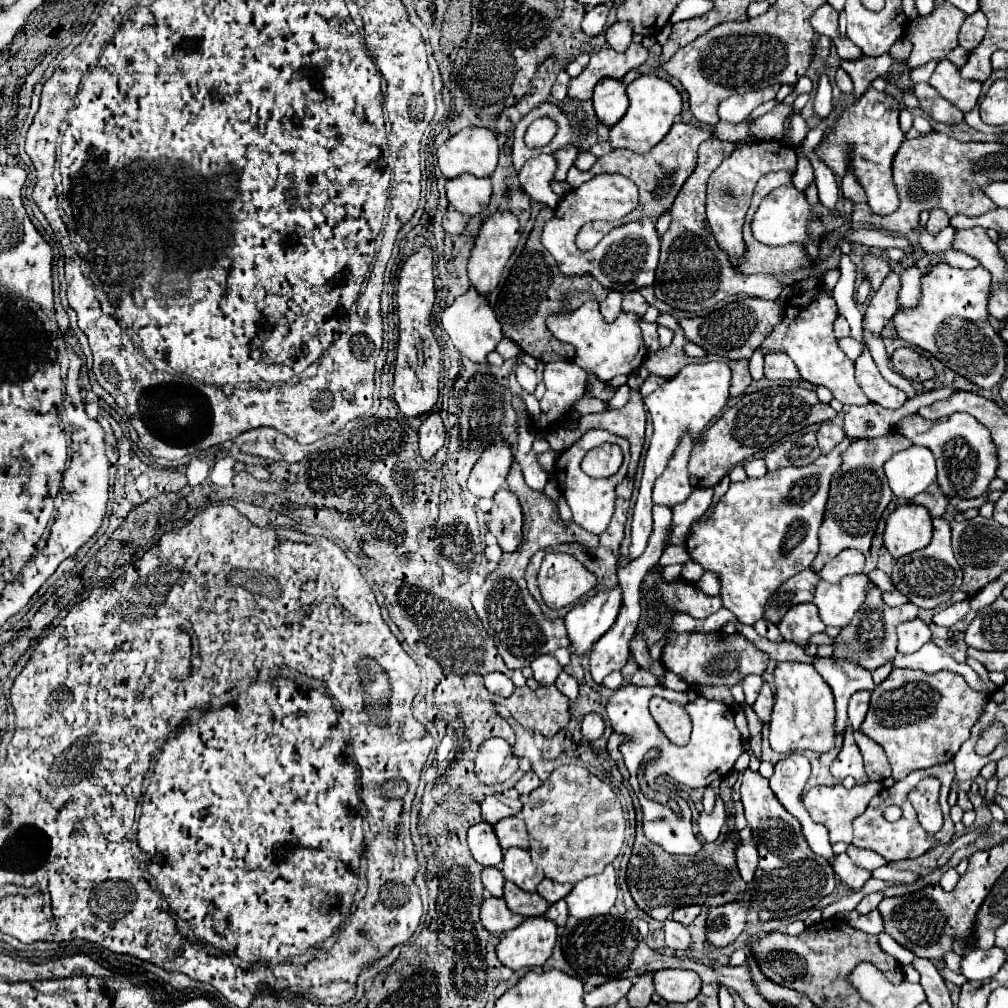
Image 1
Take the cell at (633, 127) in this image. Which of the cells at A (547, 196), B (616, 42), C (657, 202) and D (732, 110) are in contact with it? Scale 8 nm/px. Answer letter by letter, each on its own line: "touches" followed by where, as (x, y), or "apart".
A: apart
B: apart
C: touches (653, 147)
D: apart

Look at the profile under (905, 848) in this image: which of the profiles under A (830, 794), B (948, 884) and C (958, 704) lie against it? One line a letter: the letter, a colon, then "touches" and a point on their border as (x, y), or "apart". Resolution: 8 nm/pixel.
A: touches (862, 813)
B: apart
C: touches (924, 768)

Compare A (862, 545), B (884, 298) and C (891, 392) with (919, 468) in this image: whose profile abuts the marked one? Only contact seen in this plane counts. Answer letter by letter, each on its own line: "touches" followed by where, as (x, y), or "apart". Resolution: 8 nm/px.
A: touches (884, 470)
B: apart
C: apart

